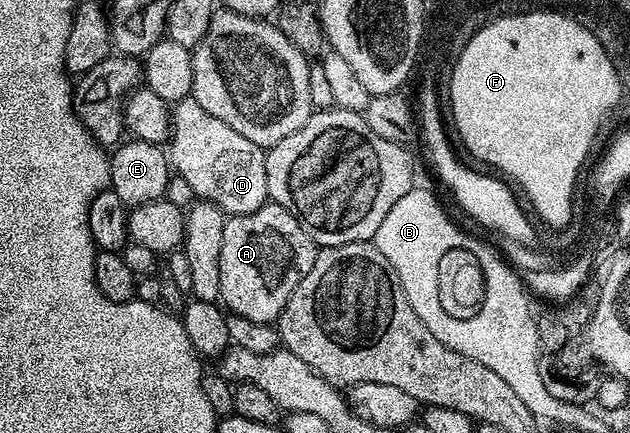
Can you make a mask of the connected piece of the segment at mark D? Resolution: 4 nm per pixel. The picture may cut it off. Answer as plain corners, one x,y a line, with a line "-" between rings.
194,97
183,98
174,103
171,128
170,165
176,175
185,177
187,183
193,188
196,199
215,203
229,216
257,212
257,208
268,205
269,195
267,193
267,173
265,172
267,156
264,147
253,144
253,140
245,140
241,132
217,120
217,116
209,116
209,112
205,112
205,108
201,108
201,104
197,104

